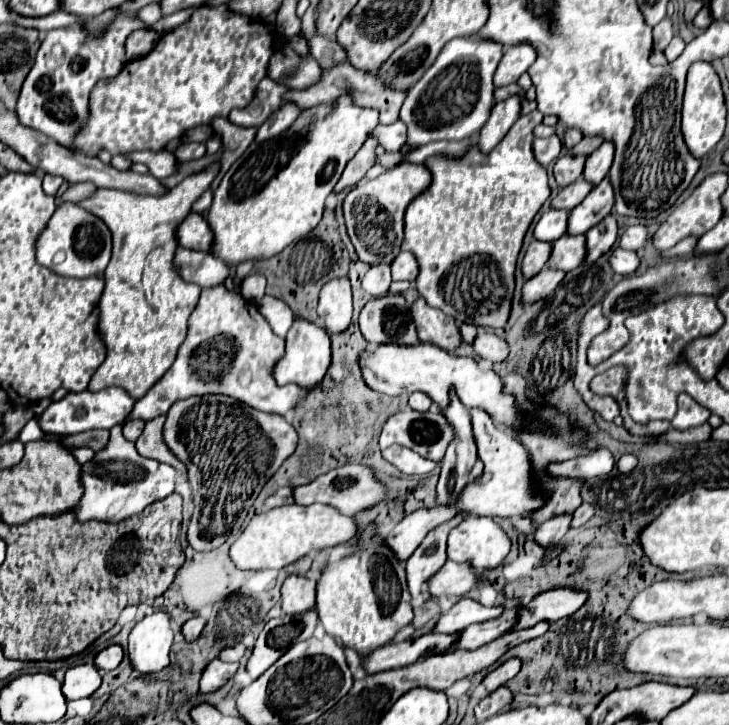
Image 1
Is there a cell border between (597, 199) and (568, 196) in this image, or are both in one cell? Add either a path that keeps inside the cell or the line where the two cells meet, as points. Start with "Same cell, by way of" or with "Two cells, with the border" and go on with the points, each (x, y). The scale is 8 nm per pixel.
Two cells, with the border (569, 212), (587, 197), (594, 186)

